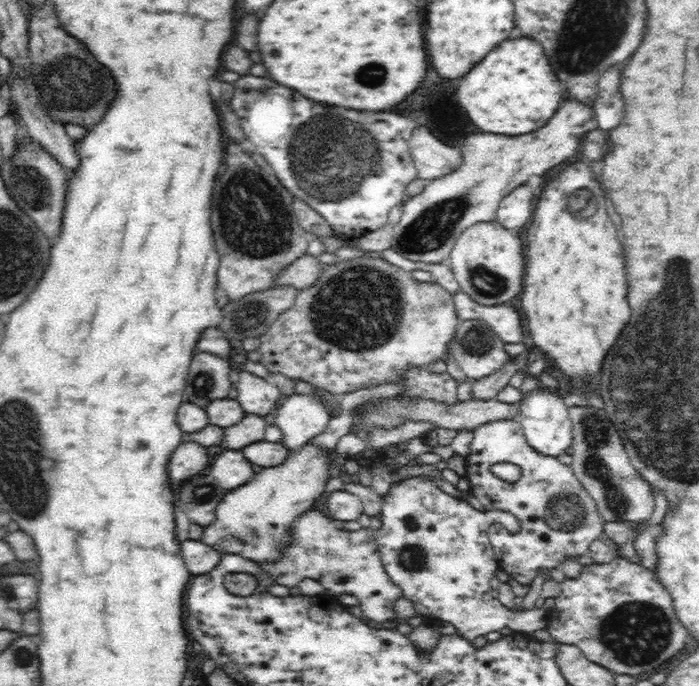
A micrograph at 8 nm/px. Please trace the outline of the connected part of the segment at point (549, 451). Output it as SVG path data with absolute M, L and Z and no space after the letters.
M538 388L522 395L517 405L519 408L517 419L528 444L544 455L557 458L558 455L564 454L564 450L571 446L573 434L569 407L564 404L563 396L556 396L546 389Z

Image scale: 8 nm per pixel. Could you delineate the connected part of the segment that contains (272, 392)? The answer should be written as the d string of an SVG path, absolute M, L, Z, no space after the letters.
M248 371L239 372L239 380L233 385L238 392L236 399L245 414L256 414L262 417L273 413L283 398L280 390L270 379L263 379Z

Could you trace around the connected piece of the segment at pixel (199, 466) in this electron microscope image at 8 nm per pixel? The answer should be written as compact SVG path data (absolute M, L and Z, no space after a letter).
M183 441L168 460L168 478L171 482L186 481L186 478L200 474L208 464L210 458L205 446L194 441Z

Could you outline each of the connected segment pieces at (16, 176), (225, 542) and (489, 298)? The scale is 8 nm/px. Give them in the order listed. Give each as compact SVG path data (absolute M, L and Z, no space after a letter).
M23 137L17 140L16 154L12 161L4 160L1 164L1 177L4 179L5 188L24 215L34 221L41 234L51 241L55 239L60 234L64 222L65 196L67 180L71 177L70 170L66 170L66 167L58 163L31 137Z
M306 443L278 466L264 468L246 484L225 494L216 506L216 520L203 526L200 541L221 554L248 557L254 563L278 561L290 538L291 522L312 508L330 479L328 451Z
M497 221L474 224L456 236L446 264L450 265L462 291L484 306L504 305L523 291L525 257L522 240Z

